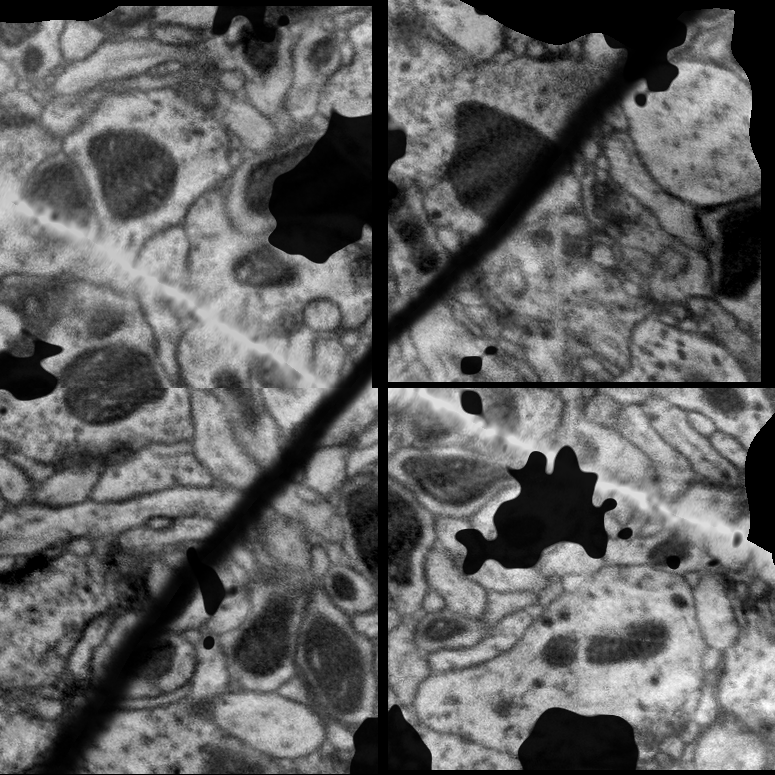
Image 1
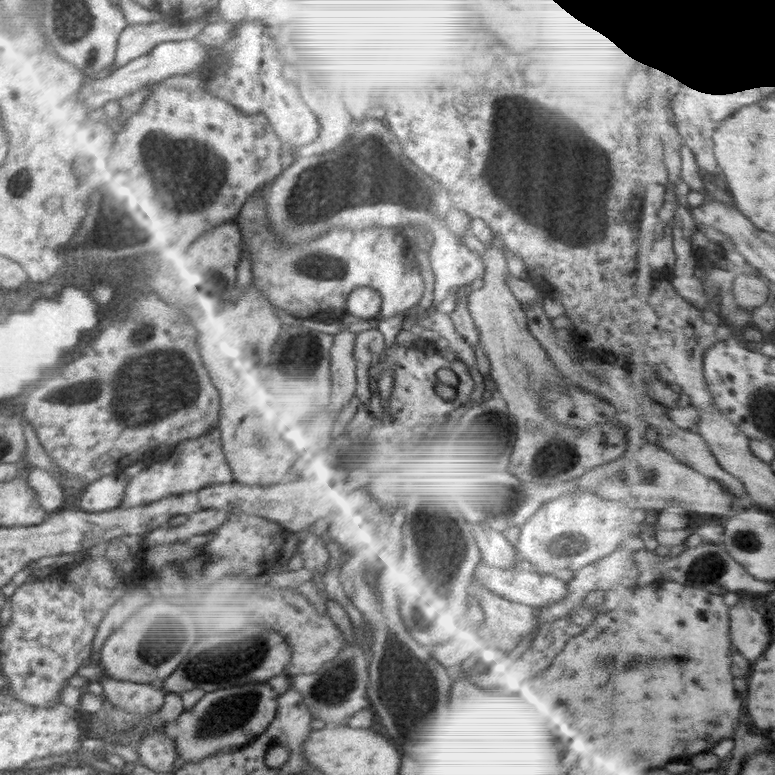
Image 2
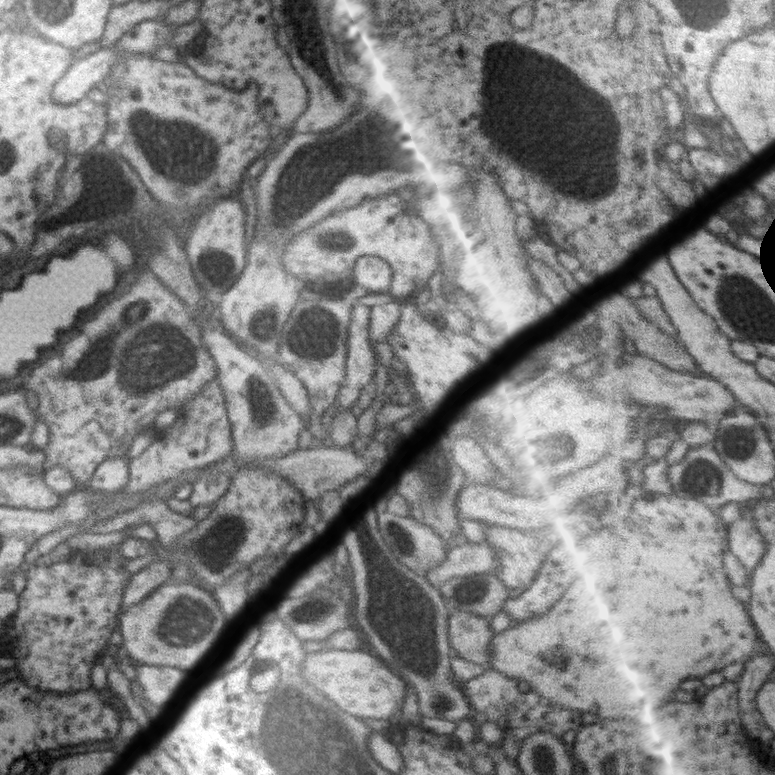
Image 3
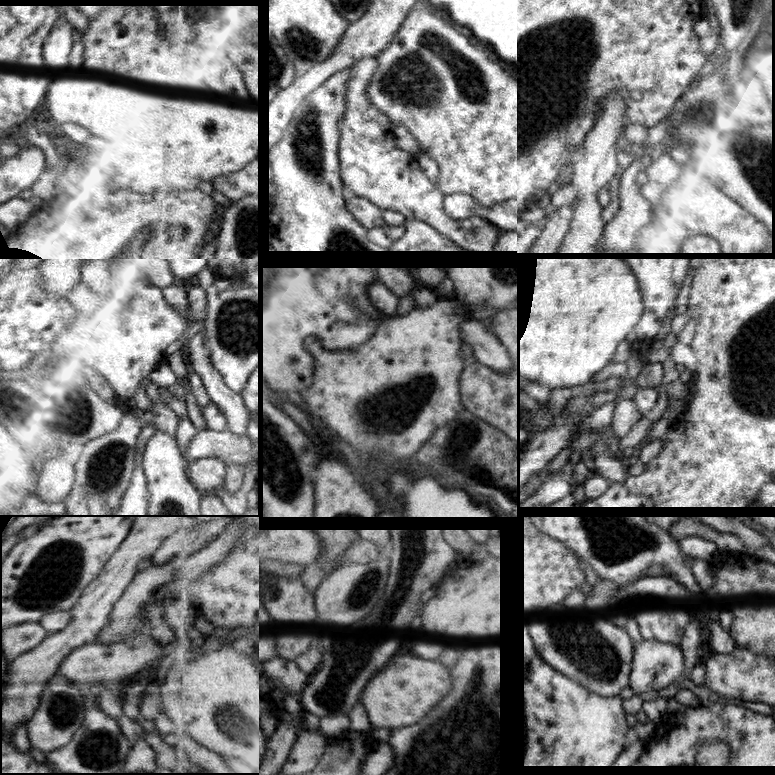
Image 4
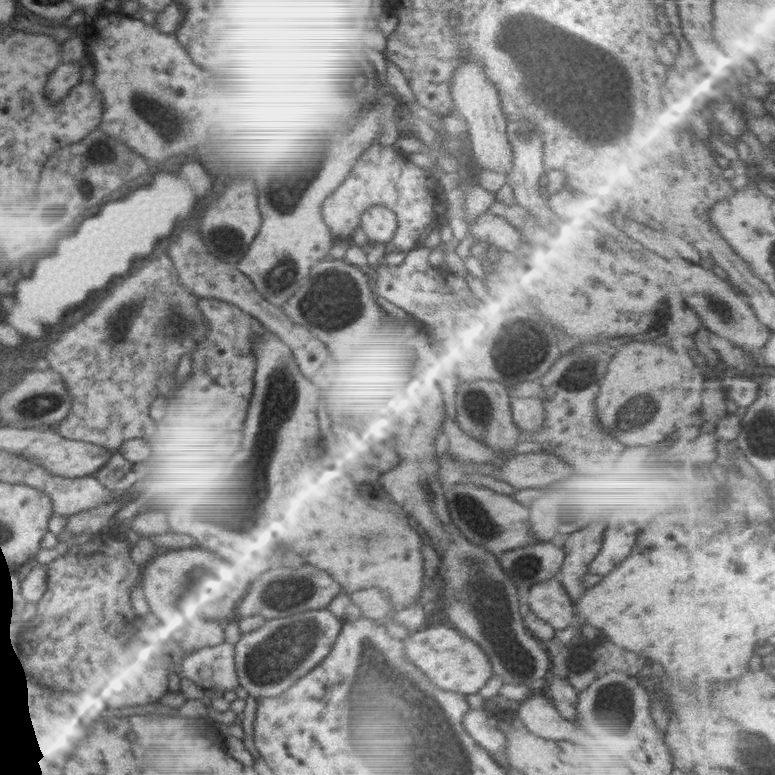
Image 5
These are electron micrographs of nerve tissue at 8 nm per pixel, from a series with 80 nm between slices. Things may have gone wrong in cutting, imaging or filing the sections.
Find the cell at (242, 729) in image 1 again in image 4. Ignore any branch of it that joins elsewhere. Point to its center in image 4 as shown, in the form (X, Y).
(399, 695)

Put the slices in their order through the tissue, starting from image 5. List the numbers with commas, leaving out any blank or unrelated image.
5, 4, 3, 2, 1

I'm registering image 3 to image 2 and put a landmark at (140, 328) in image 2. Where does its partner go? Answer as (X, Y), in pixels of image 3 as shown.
(136, 300)

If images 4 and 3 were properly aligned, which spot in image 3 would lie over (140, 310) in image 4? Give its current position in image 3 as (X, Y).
(423, 327)

